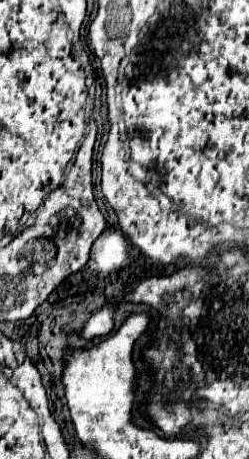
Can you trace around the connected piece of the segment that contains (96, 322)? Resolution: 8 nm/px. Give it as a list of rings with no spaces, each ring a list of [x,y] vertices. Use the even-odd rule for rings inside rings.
[[[105,306],[97,314],[89,318],[89,322],[83,328],[83,338],[93,338],[93,336],[103,336],[113,328],[113,310],[111,306]]]

